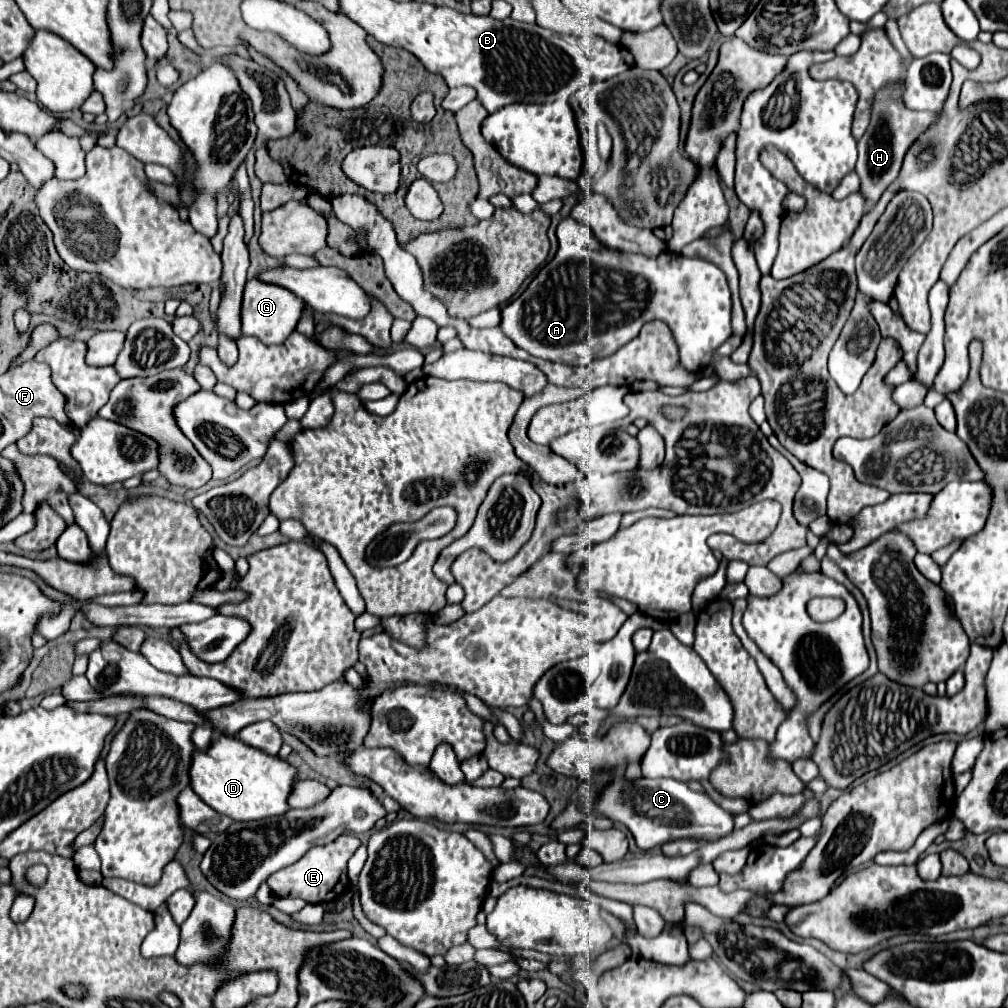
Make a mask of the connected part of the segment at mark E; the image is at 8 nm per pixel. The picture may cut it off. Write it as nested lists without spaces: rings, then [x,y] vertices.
[[[340,835],[336,841],[322,845],[322,847],[314,847],[312,851],[308,851],[300,861],[282,867],[280,871],[276,871],[274,875],[270,875],[268,885],[272,889],[274,895],[278,897],[300,897],[308,903],[328,903],[334,901],[340,893],[332,893],[332,889],[336,887],[338,881],[346,883],[346,891],[350,889],[350,881],[348,881],[348,873],[346,873],[346,863],[352,857],[352,853],[360,847],[360,841],[354,835]]]

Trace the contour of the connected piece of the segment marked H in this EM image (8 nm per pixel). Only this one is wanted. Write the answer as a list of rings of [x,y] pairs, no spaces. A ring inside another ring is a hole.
[[[898,83],[892,87],[884,87],[884,91],[876,91],[876,99],[872,105],[872,115],[870,115],[870,125],[868,131],[862,135],[858,141],[858,163],[856,163],[856,173],[860,177],[860,191],[868,199],[868,205],[874,205],[884,189],[898,177],[902,159],[908,151],[908,147],[914,143],[914,139],[930,125],[936,121],[936,113],[924,113],[924,111],[912,111],[900,103],[898,93]]]

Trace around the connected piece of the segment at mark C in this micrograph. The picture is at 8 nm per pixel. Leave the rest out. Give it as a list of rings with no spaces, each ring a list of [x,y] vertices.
[[[616,777],[612,785],[602,793],[598,811],[612,821],[624,823],[636,837],[636,845],[642,851],[664,845],[676,839],[698,839],[704,843],[722,839],[734,831],[734,815],[724,811],[706,793],[690,791],[686,783],[676,779],[638,779],[628,781]]]

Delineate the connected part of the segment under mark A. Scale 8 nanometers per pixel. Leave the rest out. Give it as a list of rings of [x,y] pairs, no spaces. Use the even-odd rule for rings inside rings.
[[[566,217],[560,221],[558,229],[556,229],[556,237],[558,237],[558,253],[554,255],[554,259],[550,263],[546,263],[538,275],[530,281],[530,285],[526,287],[526,291],[510,301],[506,307],[502,307],[502,313],[500,313],[500,329],[504,331],[504,335],[508,335],[508,339],[512,339],[520,349],[528,351],[530,355],[534,357],[540,357],[540,359],[546,359],[546,361],[556,361],[556,363],[568,363],[568,357],[578,357],[578,341],[584,343],[584,347],[590,351],[592,359],[600,359],[600,357],[606,357],[612,355],[612,351],[618,351],[624,343],[632,341],[638,331],[642,329],[644,323],[648,321],[654,321],[654,319],[660,319],[664,323],[668,323],[668,327],[672,329],[674,333],[674,339],[678,343],[678,349],[680,349],[680,363],[684,369],[688,371],[702,371],[710,365],[716,349],[732,335],[732,327],[730,327],[730,311],[732,311],[732,301],[730,301],[730,289],[728,289],[728,283],[726,283],[726,275],[722,273],[722,269],[718,269],[716,265],[712,265],[710,261],[704,261],[704,259],[690,259],[690,257],[682,257],[674,251],[662,251],[658,257],[644,257],[644,255],[628,255],[628,253],[622,253],[622,251],[612,251],[604,245],[600,245],[600,241],[592,235],[592,229],[588,225],[580,225],[576,223],[572,217]],[[570,347],[576,347],[576,355],[568,355]]]

